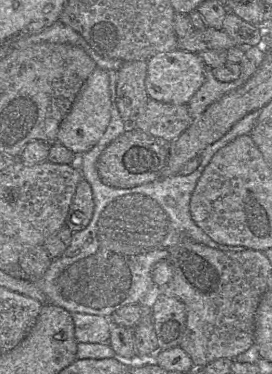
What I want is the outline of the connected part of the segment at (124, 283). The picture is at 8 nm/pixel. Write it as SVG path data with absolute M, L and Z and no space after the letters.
M108 71L109 89L112 96L111 119L106 131L98 143L89 151L77 157L75 164L80 169L83 179L91 185L94 200L94 213L89 225L73 233L71 241L65 252L58 258L52 259L45 274L35 285L46 295L47 303L60 306L70 313L86 313L110 317L119 308L149 301L155 294L155 284L152 280L152 269L160 261L167 259L172 248L182 238L189 238L197 243L221 251L242 252L246 248L238 245L224 245L214 242L202 229L200 229L190 215L190 198L195 186L204 170L199 167L190 174L164 176L153 182L142 184L133 188L114 188L102 182L97 171L97 160L101 152L129 125L126 124L114 104L115 88L118 80L118 71Z

